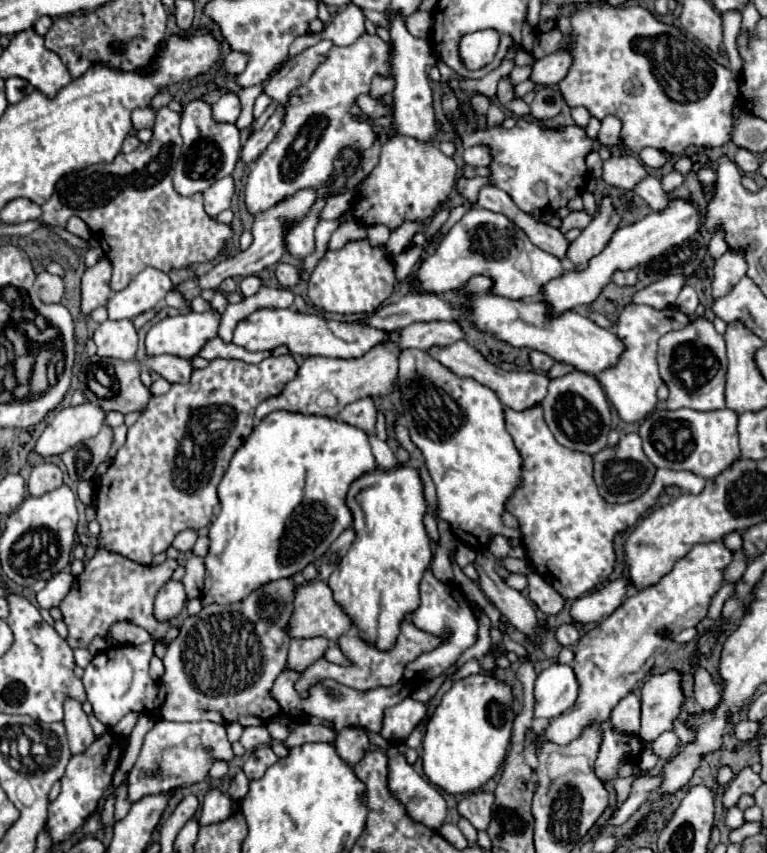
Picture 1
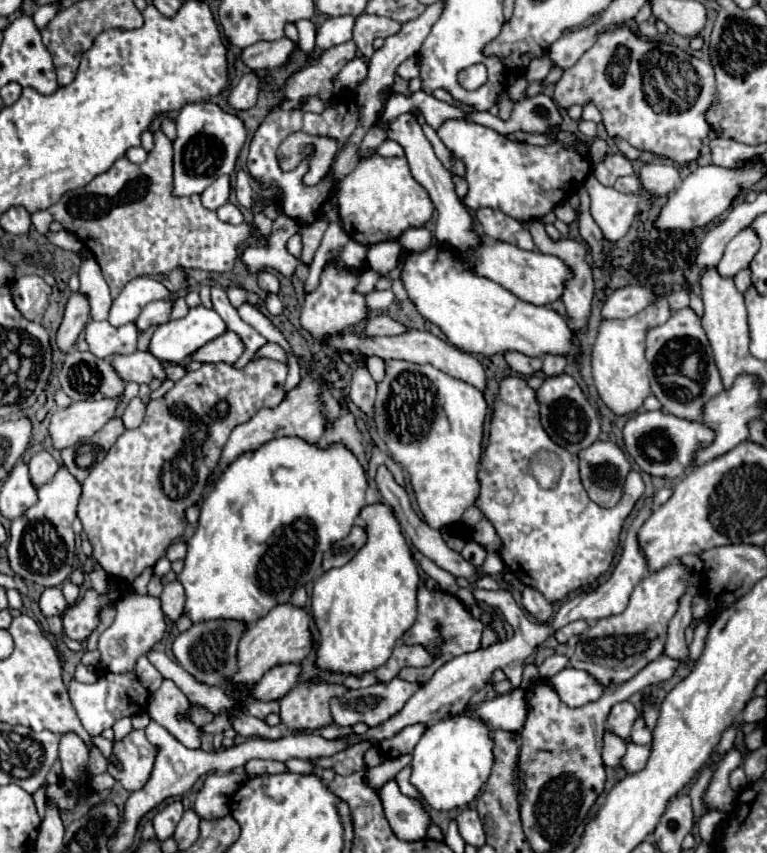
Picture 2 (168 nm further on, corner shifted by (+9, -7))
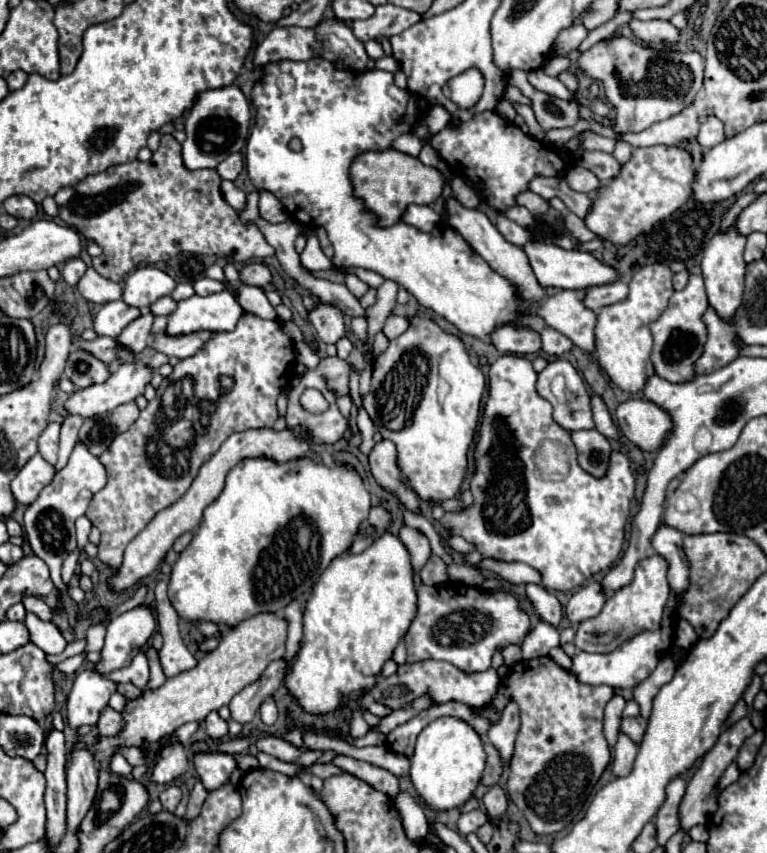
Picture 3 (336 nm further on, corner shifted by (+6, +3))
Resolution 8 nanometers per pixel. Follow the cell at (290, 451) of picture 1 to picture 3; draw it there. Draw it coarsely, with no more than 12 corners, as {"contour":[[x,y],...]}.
{"contour":[[243,459],[169,579],[183,621],[305,597],[371,495],[347,465]]}

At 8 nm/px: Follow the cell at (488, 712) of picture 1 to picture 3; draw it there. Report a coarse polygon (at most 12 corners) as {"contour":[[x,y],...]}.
{"contour":[[441,717],[409,777],[431,811],[461,807],[485,769],[479,735]]}

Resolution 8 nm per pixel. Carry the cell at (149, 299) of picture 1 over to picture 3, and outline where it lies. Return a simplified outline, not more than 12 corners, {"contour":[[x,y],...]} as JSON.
{"contour":[[157,267],[125,277],[123,301],[147,309],[171,295],[175,279]]}

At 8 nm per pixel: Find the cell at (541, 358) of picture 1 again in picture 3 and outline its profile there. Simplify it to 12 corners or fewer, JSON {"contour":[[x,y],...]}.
{"contour":[[499,325],[491,341],[501,353],[529,355],[541,349],[531,327]]}

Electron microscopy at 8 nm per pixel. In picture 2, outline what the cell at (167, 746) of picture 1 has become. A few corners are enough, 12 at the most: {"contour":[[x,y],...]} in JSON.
{"contour":[[147,713],[133,715],[132,733],[114,745],[120,783],[146,785],[158,747],[146,739]]}

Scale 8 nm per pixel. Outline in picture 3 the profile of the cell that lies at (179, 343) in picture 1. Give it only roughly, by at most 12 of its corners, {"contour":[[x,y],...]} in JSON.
{"contour":[[231,291],[177,303],[167,333],[233,331],[243,307]]}

